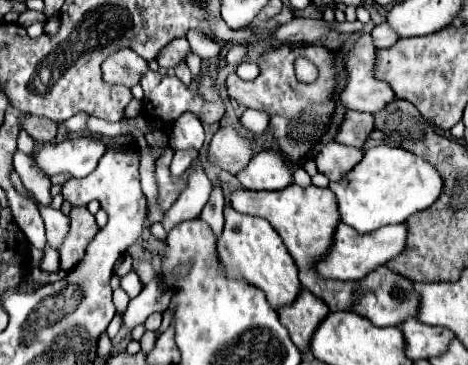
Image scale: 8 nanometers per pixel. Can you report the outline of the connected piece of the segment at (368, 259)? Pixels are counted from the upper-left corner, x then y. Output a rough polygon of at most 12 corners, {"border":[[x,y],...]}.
{"border":[[407,224],[359,234],[335,230],[317,270],[333,280],[361,280],[401,254]]}

